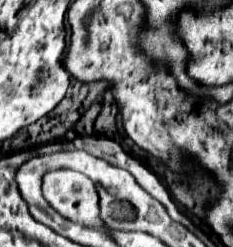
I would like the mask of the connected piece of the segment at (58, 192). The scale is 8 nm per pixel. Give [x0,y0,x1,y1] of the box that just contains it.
[42,169,106,231]

